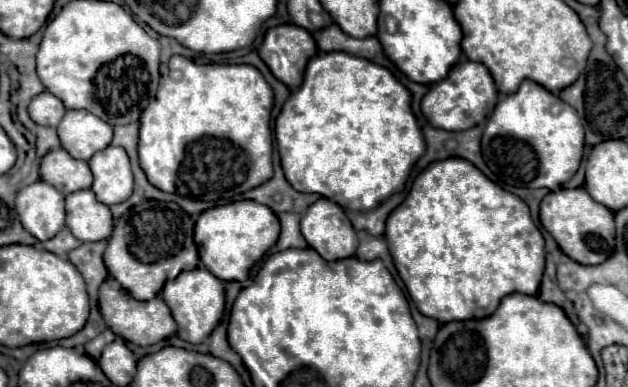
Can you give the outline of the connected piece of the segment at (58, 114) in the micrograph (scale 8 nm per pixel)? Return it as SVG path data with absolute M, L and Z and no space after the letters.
M42 92L42 94L34 96L28 106L30 118L40 126L56 126L62 120L64 112L66 112L66 108L64 108L62 100L52 96L50 92Z

